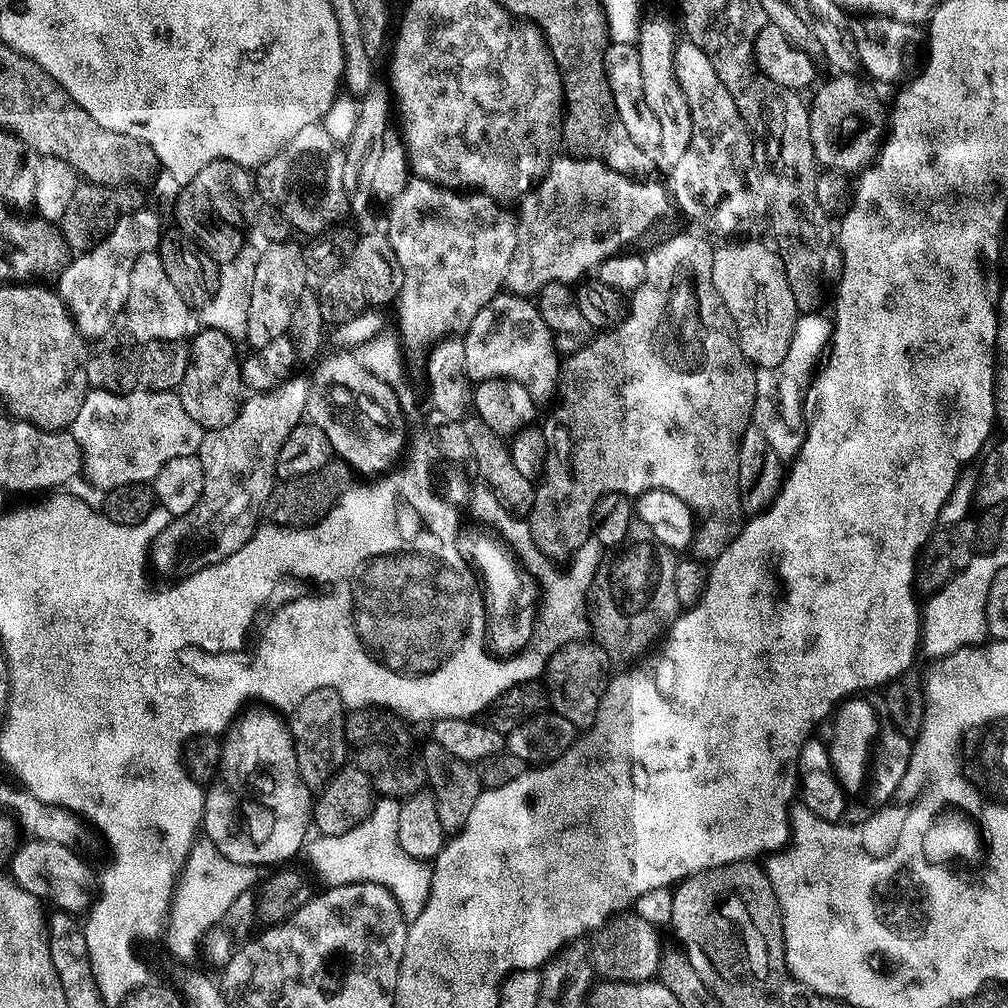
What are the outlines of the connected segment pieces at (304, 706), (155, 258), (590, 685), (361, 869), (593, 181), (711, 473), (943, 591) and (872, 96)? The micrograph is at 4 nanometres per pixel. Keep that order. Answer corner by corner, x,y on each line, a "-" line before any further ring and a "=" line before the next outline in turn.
333,688
314,690
291,709
289,716
292,717
287,717
286,723
288,733
292,735
296,769
300,771
302,782
308,785
309,789
319,790
345,767
346,757
349,755
348,743
344,741
344,703
=
159,251
142,254
138,262
134,262
134,270
130,270
130,294
126,305
126,328
133,341
144,344
152,344
155,340
183,341
189,335
188,311
188,301
181,298
170,278
166,278
166,266
162,266
=
577,642
565,645
557,650
546,665
546,696
551,702
551,711
566,718
577,730
587,730
596,720
596,711
600,705
602,689
606,684
604,676
606,657
592,642
=
381,799
353,828
333,836
317,835
316,841
307,845
306,853
313,870
325,880
325,885
381,884
390,890
404,917
411,918
422,911
428,900
428,884
432,874
425,861
415,860
400,849
400,843
396,840
397,811
397,805
391,799
=
560,158
553,159
548,173
545,174
543,180
536,185
535,189
528,193
519,201
520,216
518,212
518,223
516,225
516,253
512,259
508,261
508,270
504,274
504,284
509,293
525,298
532,298
535,292
537,294
543,293
549,286
567,286
571,280
576,280
579,276
584,276
588,271
599,269
601,262
608,259
610,256
615,256
627,244
632,244
639,238
643,232
648,232
660,220
660,215
667,210
668,204
670,208
670,196
660,184
639,184
639,179
633,178
631,175
624,175
607,167
604,162
593,159
583,158
569,158
570,160
560,160
=
674,236
666,241
660,248
660,261
648,264
648,275
635,292
631,293
632,313
617,326
613,332
604,332
597,340
584,344
569,360
562,364
562,392
564,397
560,400
560,409
552,416
552,429
546,432
547,451
543,455
542,475
535,485
533,506
527,513
528,528
532,531
532,540
552,560
567,561
575,554
584,540
590,536
592,511
596,503
605,492
620,492
623,496
635,498
640,493
652,489
665,489
673,492
678,498
686,502
697,516
697,532
693,541
693,551
699,558
706,558
711,562
719,556
720,551
730,542
734,542
742,526
742,520
732,516
725,521
728,512
738,504
738,486
735,482
740,475
740,442
745,432
749,431
748,419
752,414
748,405
756,395
756,380
752,378
747,366
748,360
742,354
740,343
736,341
736,329
732,326
732,319
722,302
720,292
714,290
712,281
712,254
713,245
708,245
700,236
=
984,560
955,571
943,586
933,593
921,613
921,637
923,643
938,646
940,650
955,651
957,648
975,647
987,637
984,601
988,595
989,572
=
836,74
833,80
828,80
820,89
817,87
811,93
810,107
808,109
810,138
813,142
813,150
816,152
817,161
829,160
837,164
839,171
844,174
859,174
869,167
880,156
882,145
886,139
886,108
880,105
876,92
871,88
871,83
863,84
855,80
850,74

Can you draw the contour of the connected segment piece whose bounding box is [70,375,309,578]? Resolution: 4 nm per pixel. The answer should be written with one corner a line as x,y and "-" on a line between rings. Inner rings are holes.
293,375
282,384
277,384
269,392
258,392
249,395
240,405
240,412
221,428
210,428
207,431
200,423
187,414
182,407
179,393
170,391
150,391
135,388
130,392
102,392
88,390
84,393
84,401
78,414
72,420
70,431
78,442
82,457
82,476
94,487
107,492
118,485
135,483
148,484
155,481
158,471
173,458
196,456
204,471
204,485
199,502
185,516
169,519
168,525
161,530
150,544
150,564
164,576
171,578
190,576
211,564
222,562
234,550
238,550
257,527
256,507
264,495
274,488
274,469
276,456
280,452
282,442
305,419
308,407
309,381

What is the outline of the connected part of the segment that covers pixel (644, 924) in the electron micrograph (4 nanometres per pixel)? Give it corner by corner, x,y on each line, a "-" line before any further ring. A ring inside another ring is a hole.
617,914
591,933
590,959
597,977
622,982
653,979
662,967
662,947
657,925
639,914

